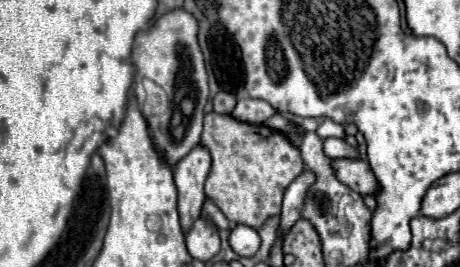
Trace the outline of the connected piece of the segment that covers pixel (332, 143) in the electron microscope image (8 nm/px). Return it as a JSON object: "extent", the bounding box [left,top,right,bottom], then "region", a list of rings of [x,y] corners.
{"extent":[324,137,358,157],"region":[[[328,137],[328,141],[324,141],[324,153],[328,157],[358,157],[358,151],[352,149],[344,139],[338,137]]]}

